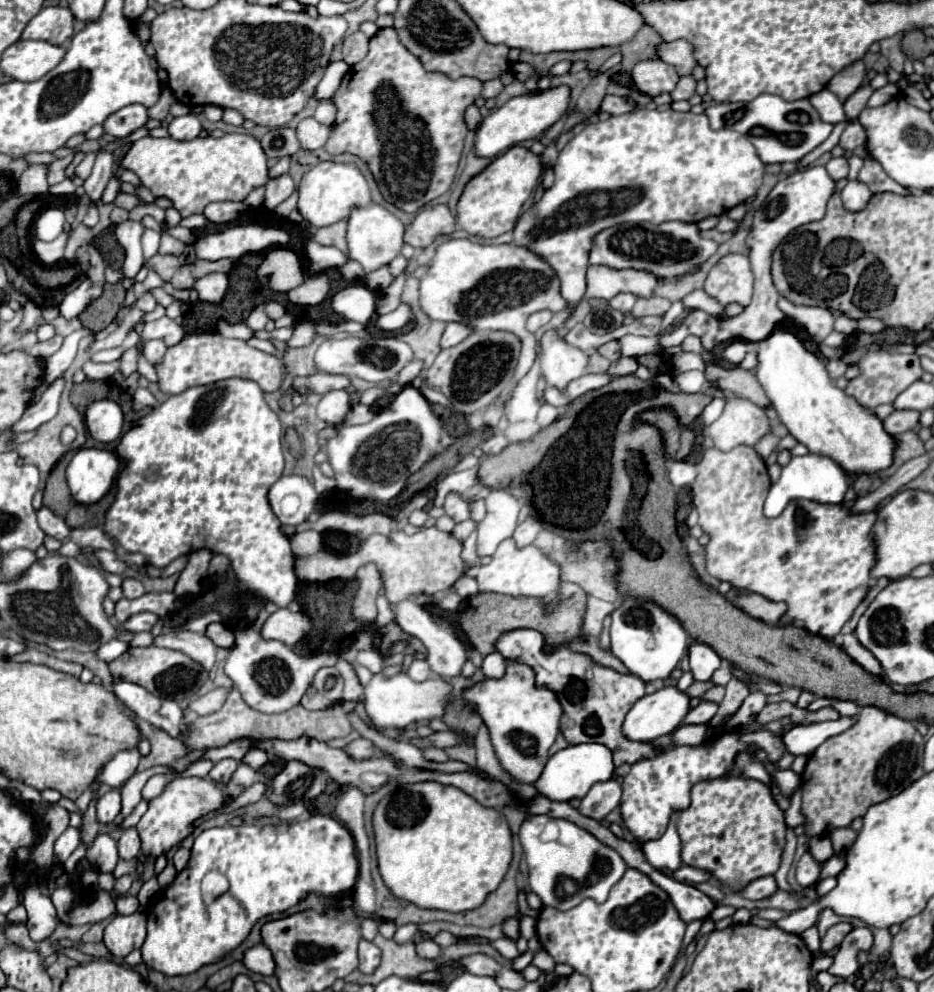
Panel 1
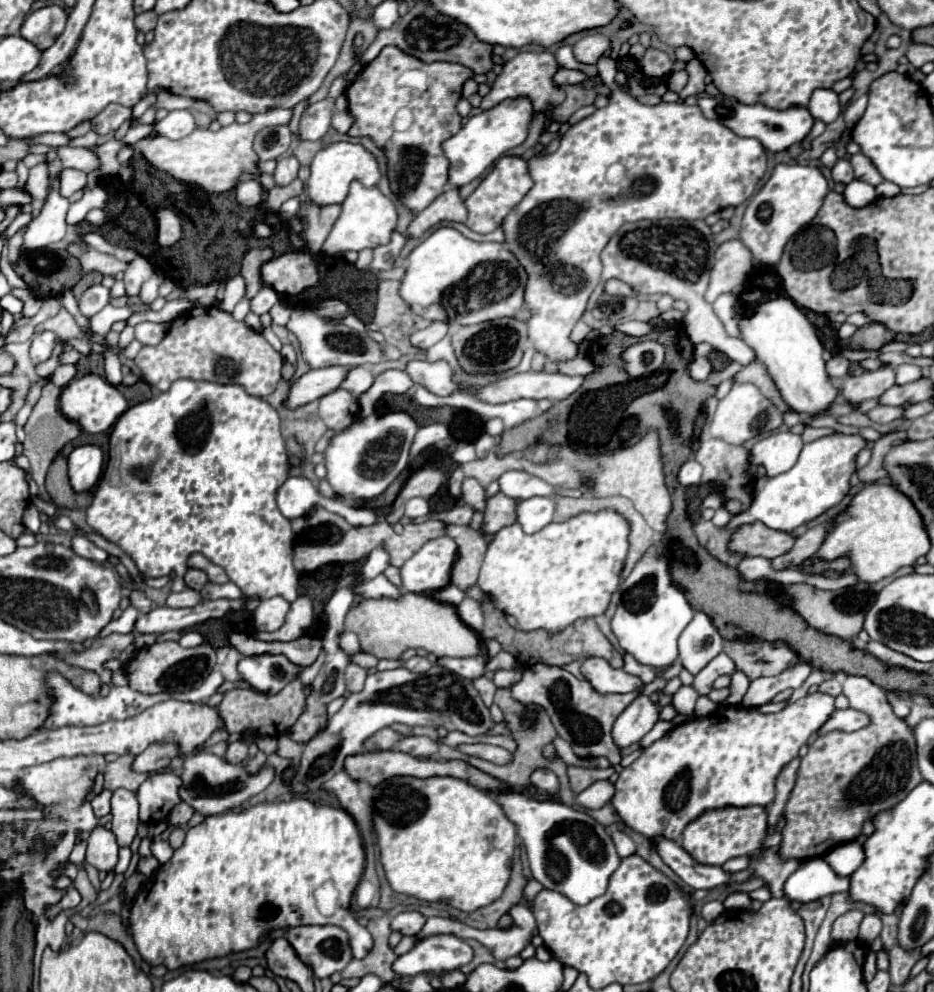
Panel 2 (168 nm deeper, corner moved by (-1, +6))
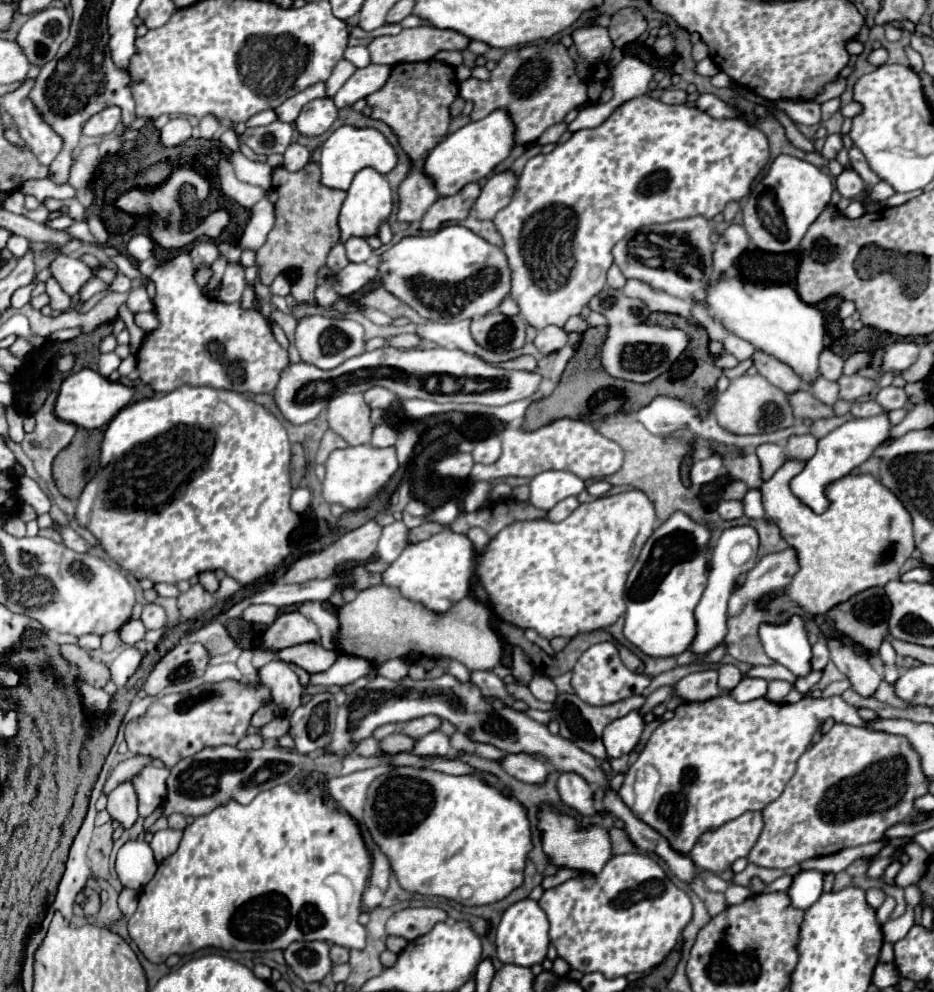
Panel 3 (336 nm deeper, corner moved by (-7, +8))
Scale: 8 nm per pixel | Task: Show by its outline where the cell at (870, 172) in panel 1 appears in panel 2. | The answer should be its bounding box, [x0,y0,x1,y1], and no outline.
[850,153,884,187]

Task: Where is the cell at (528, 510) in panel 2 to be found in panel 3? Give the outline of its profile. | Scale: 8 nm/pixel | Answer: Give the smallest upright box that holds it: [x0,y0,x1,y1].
[546,497,578,523]

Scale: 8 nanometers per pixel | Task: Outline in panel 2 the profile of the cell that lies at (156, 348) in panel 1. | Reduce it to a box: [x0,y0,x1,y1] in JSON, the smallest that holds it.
[134,321,166,345]

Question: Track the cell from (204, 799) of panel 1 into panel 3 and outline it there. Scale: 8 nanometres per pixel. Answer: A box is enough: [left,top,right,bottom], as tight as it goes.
[132,765,170,817]

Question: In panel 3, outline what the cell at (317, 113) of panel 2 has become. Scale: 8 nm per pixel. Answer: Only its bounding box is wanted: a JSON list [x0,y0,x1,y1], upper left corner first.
[294,97,338,137]

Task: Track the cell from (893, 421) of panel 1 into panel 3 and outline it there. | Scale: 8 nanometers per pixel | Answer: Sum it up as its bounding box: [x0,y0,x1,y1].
[852,399,886,417]

